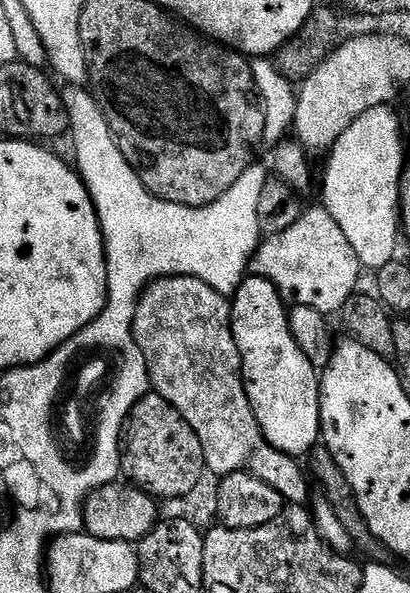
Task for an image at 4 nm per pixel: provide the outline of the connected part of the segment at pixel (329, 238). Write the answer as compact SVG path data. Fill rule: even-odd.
M325 208L317 209L303 209L292 228L263 237L248 270L251 275L271 281L286 304L316 308L316 312L333 316L359 289L358 277L364 274L364 268L340 224L332 220Z

